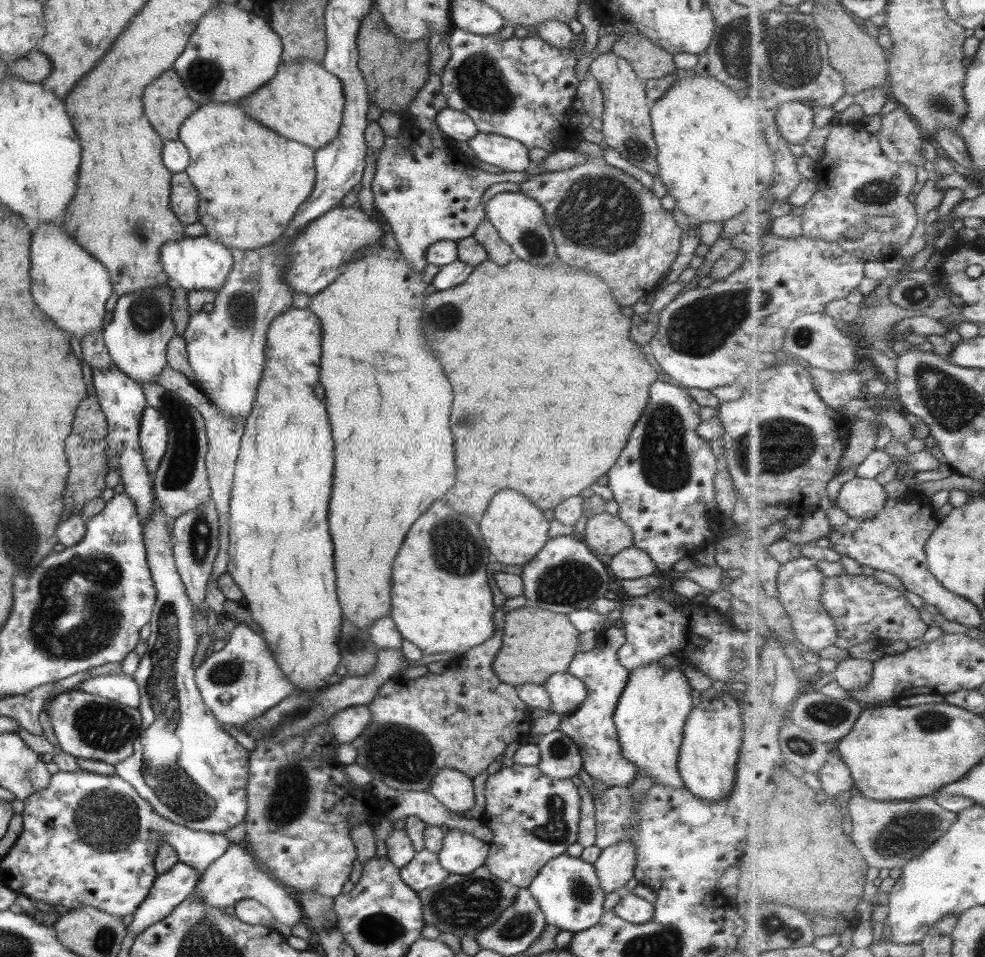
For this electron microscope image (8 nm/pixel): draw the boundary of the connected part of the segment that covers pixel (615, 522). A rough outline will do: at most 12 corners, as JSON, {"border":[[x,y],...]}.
{"border":[[601,512],[580,523],[591,552],[613,556],[632,546],[630,529]]}

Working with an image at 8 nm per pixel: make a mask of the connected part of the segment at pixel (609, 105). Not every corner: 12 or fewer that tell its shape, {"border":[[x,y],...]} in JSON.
{"border":[[601,53],[588,71],[602,92],[602,140],[656,177],[642,80]]}

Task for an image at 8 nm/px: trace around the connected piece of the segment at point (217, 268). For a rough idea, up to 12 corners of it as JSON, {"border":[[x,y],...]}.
{"border":[[205,235],[163,243],[166,277],[188,291],[220,289],[230,250]]}

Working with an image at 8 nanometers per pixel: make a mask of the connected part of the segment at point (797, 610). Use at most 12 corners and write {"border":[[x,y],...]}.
{"border":[[816,559],[779,565],[779,598],[800,646],[818,655],[839,638]]}

